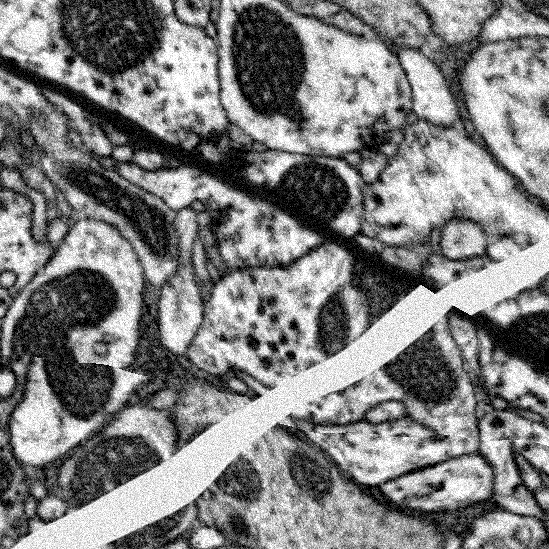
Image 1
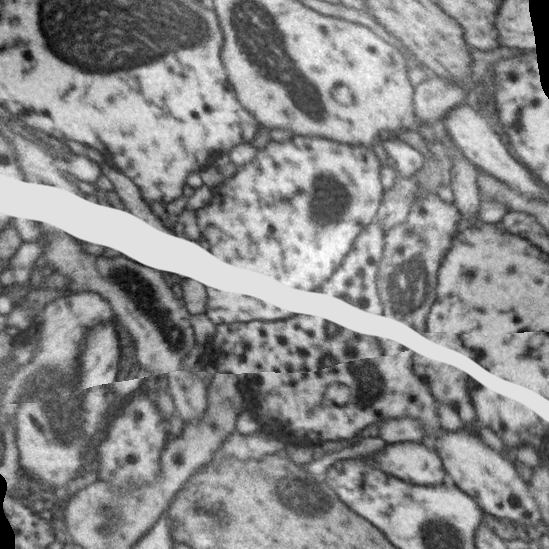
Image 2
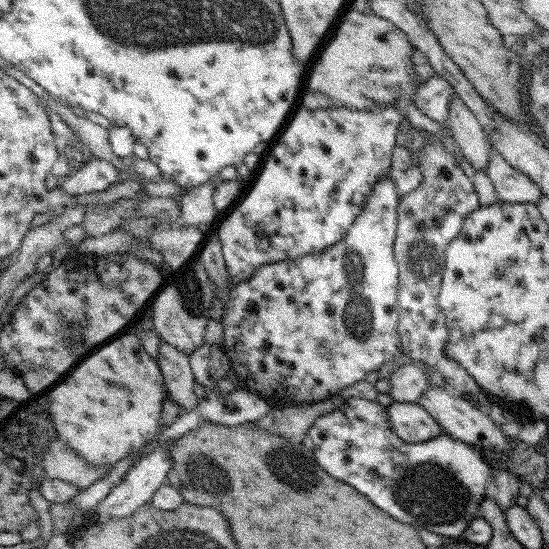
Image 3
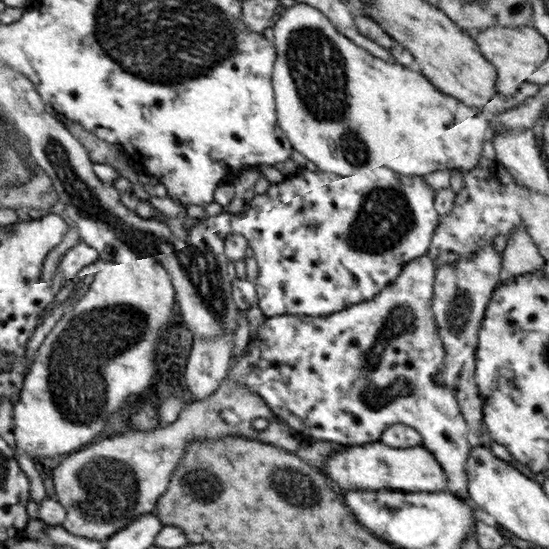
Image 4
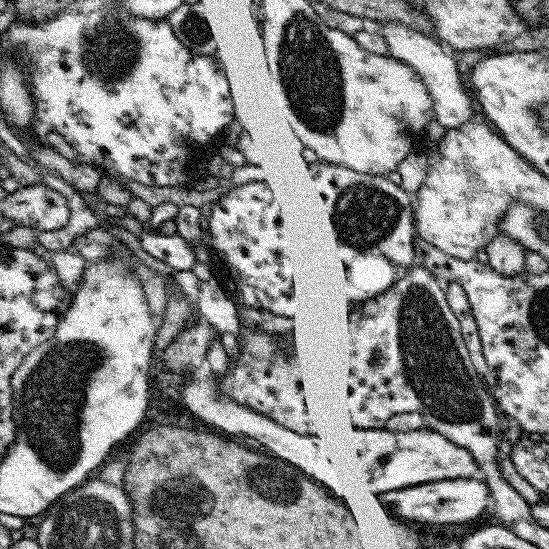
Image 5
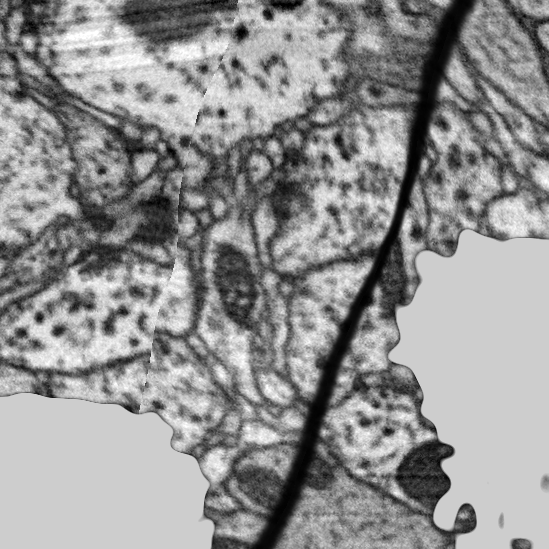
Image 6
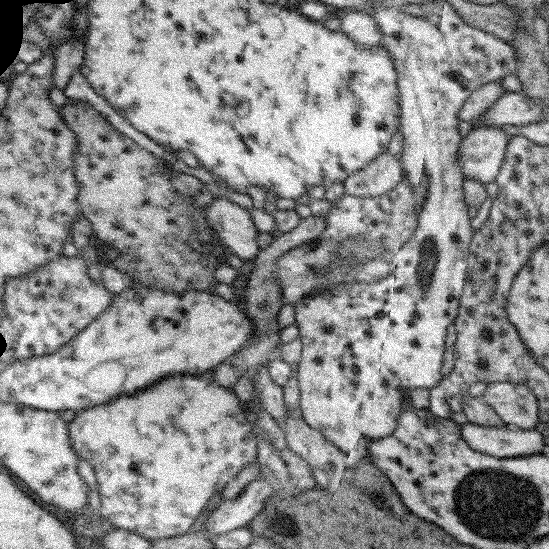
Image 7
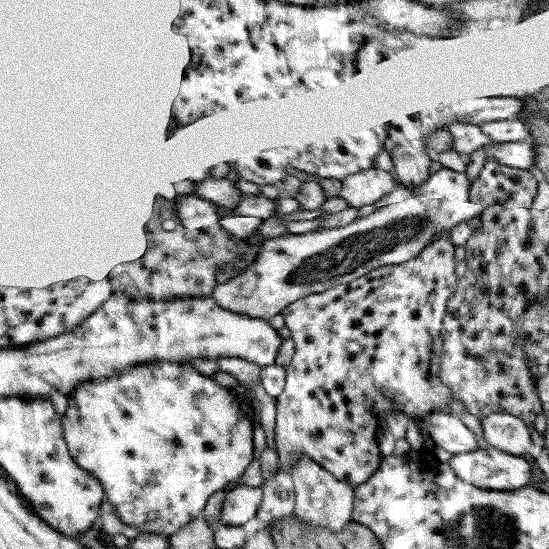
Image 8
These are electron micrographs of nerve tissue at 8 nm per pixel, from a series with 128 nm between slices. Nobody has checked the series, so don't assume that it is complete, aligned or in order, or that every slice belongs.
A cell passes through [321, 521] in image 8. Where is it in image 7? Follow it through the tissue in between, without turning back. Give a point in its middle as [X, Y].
[332, 471]

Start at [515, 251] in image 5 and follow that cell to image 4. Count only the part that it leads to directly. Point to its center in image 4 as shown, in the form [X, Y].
[521, 256]

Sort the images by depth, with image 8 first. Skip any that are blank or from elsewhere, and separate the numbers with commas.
8, 7, 6, 3, 2, 4, 1, 5

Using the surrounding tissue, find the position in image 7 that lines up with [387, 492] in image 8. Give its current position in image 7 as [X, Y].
[408, 449]

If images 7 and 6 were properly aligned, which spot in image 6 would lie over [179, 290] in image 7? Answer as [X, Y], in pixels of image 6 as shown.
[141, 262]

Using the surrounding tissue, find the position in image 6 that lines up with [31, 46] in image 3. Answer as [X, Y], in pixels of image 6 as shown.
[45, 66]

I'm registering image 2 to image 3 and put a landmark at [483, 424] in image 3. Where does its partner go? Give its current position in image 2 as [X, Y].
[490, 467]

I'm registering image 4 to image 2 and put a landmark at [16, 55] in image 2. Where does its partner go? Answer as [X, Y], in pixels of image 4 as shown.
[66, 52]

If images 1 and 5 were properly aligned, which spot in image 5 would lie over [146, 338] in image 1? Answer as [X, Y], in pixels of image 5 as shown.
[151, 396]

